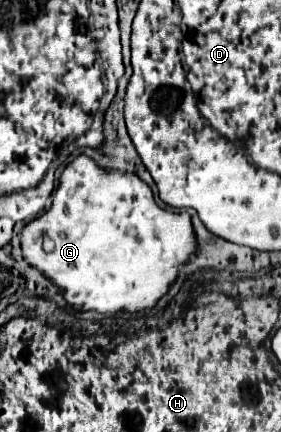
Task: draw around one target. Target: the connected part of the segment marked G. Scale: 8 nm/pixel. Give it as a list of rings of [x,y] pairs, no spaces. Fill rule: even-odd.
[[[85,154],[75,156],[75,160],[61,172],[51,208],[25,224],[21,230],[23,258],[49,282],[53,282],[61,290],[65,302],[77,312],[95,310],[99,314],[133,314],[153,308],[169,292],[171,284],[179,276],[179,270],[191,260],[191,256],[197,254],[197,250],[199,244],[189,212],[159,208],[153,200],[151,188],[137,174],[101,168]]]

